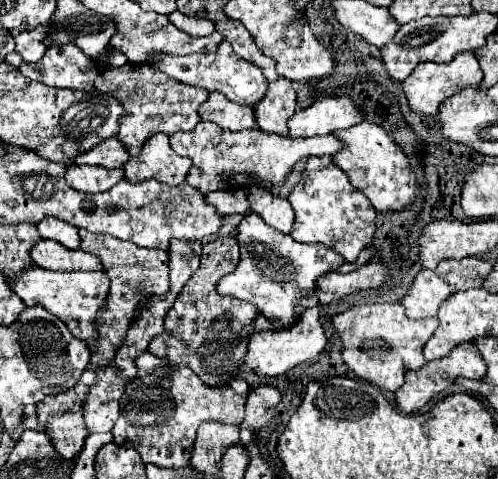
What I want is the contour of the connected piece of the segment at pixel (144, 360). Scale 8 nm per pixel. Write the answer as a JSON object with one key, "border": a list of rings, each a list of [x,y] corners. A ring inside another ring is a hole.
{"border":[[[143,353],[143,355],[139,355],[139,359],[137,359],[137,367],[139,367],[141,375],[143,375],[143,373],[151,373],[153,367],[161,367],[161,365],[163,365],[163,359],[155,359],[151,353]]]}

